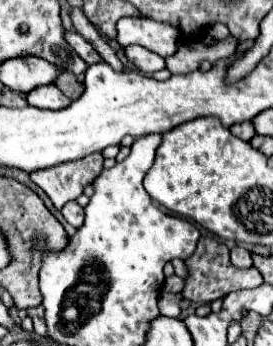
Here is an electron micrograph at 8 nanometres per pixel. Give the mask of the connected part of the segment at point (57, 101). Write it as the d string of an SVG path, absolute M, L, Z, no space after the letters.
M53 84L31 90L27 94L27 102L35 108L45 108L45 110L59 110L59 108L67 108L67 104L71 104L71 100Z

